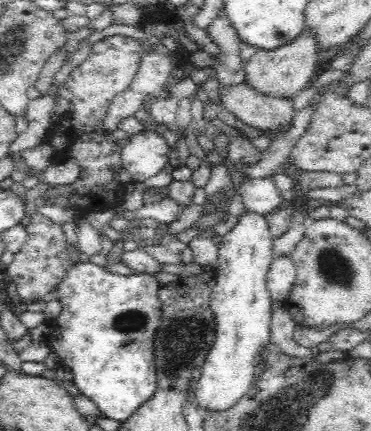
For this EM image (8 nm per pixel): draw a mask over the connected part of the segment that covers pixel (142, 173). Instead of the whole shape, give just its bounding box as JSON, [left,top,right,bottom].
[123,131,169,183]

